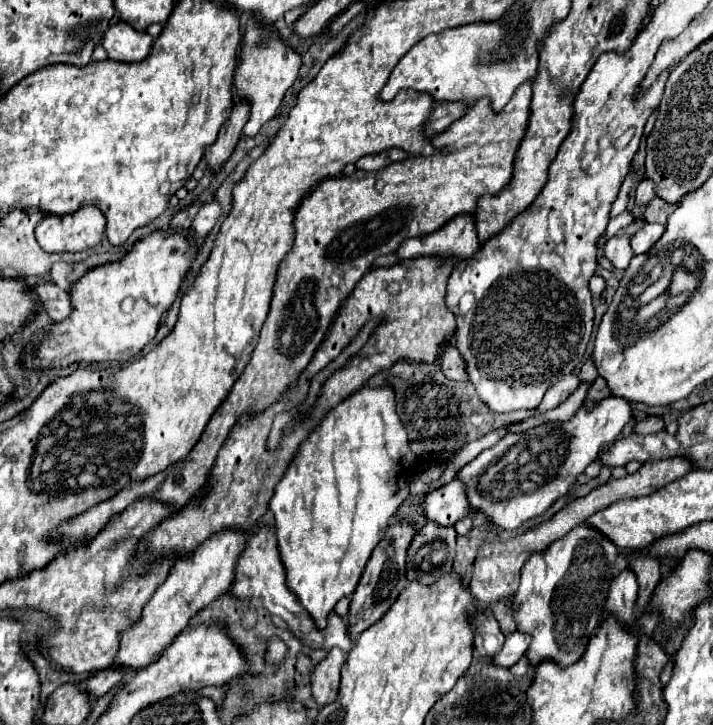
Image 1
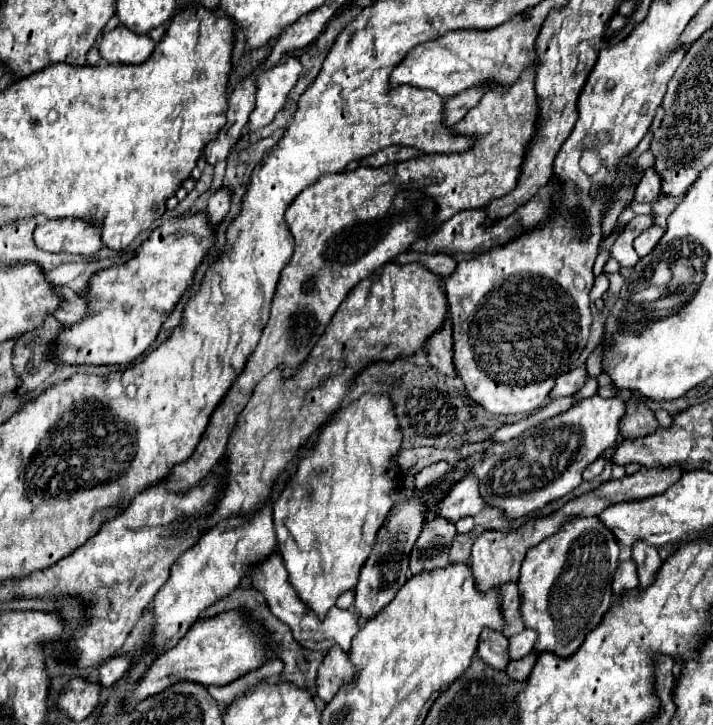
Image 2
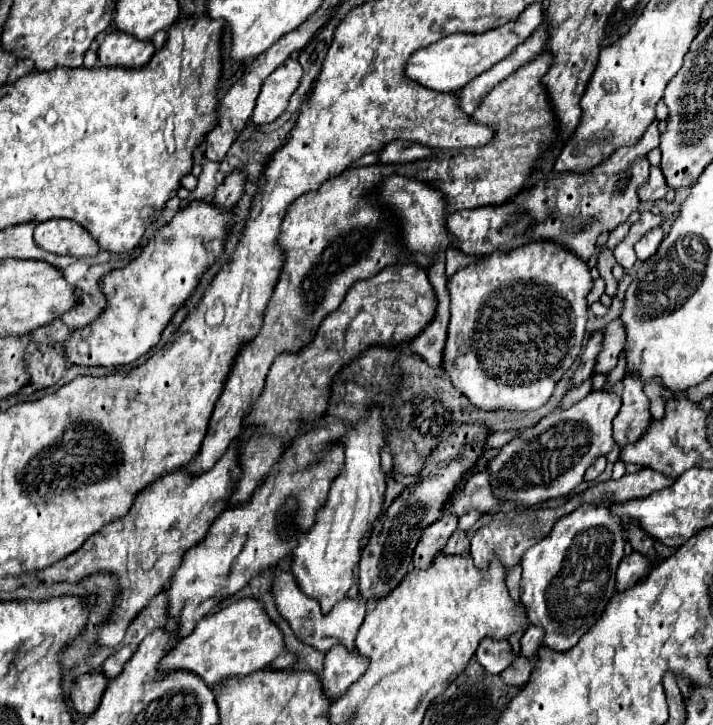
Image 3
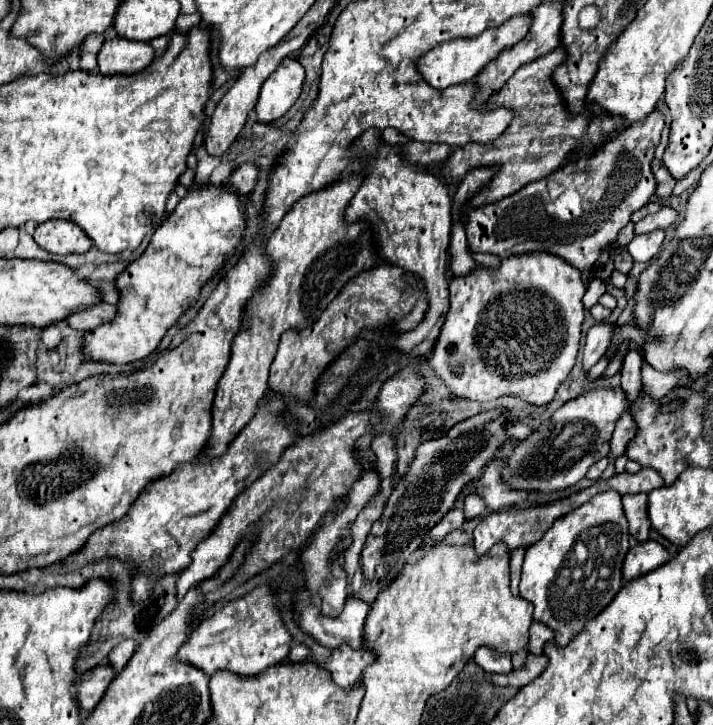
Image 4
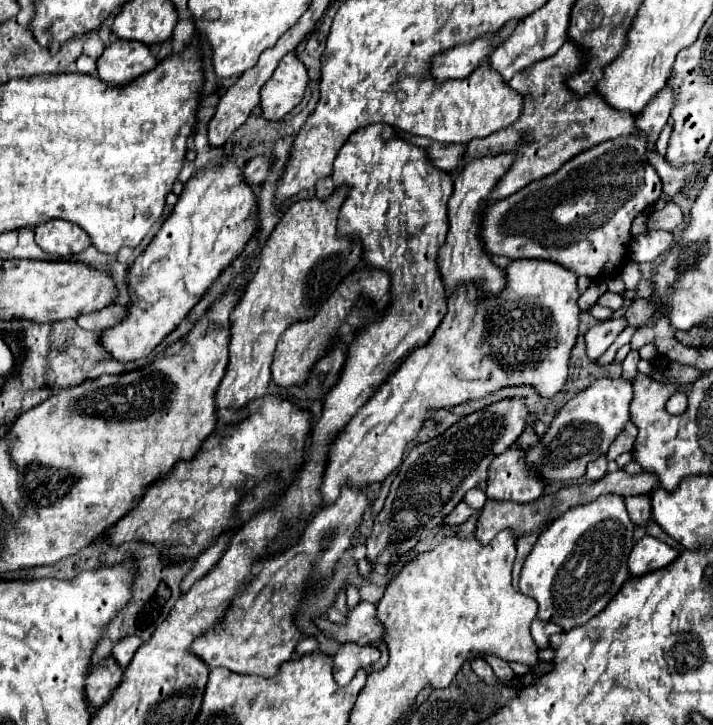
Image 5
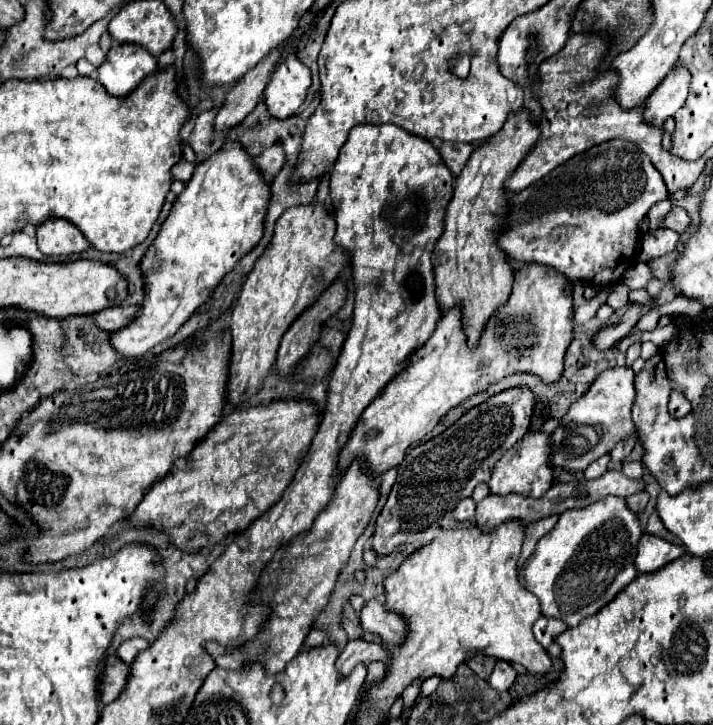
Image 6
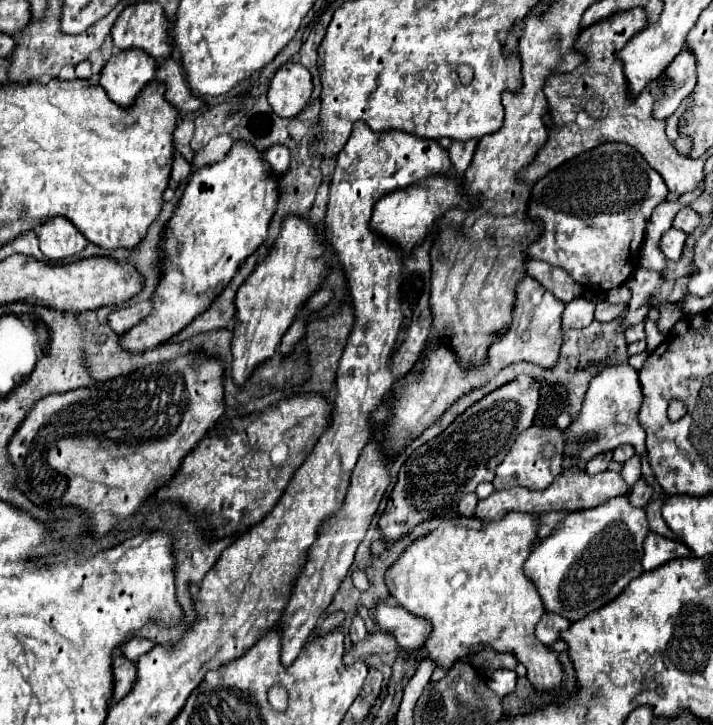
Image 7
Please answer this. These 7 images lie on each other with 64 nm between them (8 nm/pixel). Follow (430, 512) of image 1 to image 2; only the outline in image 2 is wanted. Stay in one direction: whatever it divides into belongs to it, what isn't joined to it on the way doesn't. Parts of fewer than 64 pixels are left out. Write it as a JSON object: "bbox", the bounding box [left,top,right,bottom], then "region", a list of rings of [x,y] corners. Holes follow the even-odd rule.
{"bbox":[438,476,486,522],"region":[[[466,476],[452,486],[452,490],[440,500],[438,514],[450,522],[458,522],[462,516],[476,516],[486,508],[480,494],[480,480],[476,476]]]}

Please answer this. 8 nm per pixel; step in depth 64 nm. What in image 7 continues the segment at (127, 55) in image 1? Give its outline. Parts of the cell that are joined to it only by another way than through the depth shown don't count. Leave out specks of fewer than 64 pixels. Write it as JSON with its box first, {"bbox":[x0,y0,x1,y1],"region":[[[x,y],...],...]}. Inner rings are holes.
{"bbox":[100,50,156,108],"region":[[[128,50],[114,54],[100,72],[100,86],[122,108],[132,106],[136,96],[156,78],[156,60],[146,52]]]}

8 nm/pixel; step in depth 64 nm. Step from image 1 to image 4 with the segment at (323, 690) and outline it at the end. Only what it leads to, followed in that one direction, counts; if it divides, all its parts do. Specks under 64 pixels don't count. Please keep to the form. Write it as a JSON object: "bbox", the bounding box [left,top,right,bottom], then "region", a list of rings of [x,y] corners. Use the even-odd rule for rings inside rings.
{"bbox":[326,644,376,688],"region":[[[340,644],[338,648],[332,650],[330,656],[330,664],[326,666],[332,674],[332,680],[342,686],[342,688],[350,688],[364,672],[366,666],[370,666],[376,660],[376,654],[368,648],[360,648],[360,650],[352,650],[348,648],[348,644]]]}

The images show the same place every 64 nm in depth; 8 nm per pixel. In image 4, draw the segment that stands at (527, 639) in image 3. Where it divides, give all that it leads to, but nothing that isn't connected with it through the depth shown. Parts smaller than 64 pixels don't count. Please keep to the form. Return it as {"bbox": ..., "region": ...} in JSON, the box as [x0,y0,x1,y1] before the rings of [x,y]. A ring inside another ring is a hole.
{"bbox":[530,622,554,654],"region":[[[534,622],[530,626],[530,652],[532,654],[542,654],[544,650],[544,644],[554,638],[554,630],[548,628],[546,624],[540,624],[540,622]]]}

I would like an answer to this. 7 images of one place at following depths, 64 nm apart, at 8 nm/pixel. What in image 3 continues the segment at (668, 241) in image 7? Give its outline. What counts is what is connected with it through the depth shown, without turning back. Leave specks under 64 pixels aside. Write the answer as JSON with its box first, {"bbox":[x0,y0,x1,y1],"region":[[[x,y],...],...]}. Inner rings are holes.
{"bbox":[634,228,664,262],"region":[[[654,228],[654,230],[650,230],[648,234],[644,234],[644,236],[634,244],[634,252],[636,252],[638,260],[640,260],[640,262],[646,262],[650,256],[654,256],[656,250],[658,250],[658,246],[660,246],[660,242],[662,242],[662,238],[664,238],[662,228]]]}

